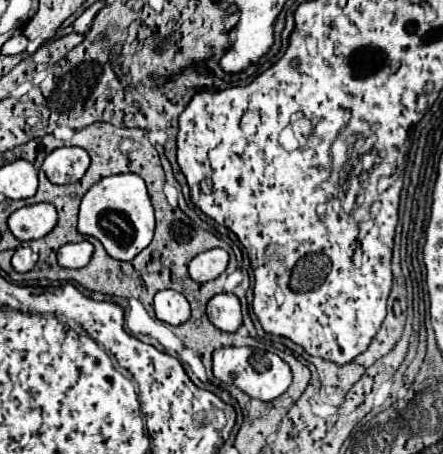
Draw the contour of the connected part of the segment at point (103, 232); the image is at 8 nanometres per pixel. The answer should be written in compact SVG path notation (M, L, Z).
M135 173L109 175L95 183L81 199L77 231L99 239L107 255L111 255L117 261L135 259L135 255L139 255L151 243L153 229L155 229L153 205L147 195L145 181Z

